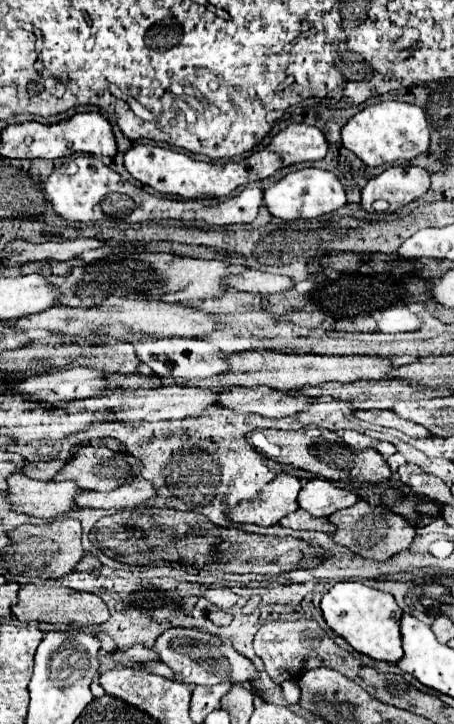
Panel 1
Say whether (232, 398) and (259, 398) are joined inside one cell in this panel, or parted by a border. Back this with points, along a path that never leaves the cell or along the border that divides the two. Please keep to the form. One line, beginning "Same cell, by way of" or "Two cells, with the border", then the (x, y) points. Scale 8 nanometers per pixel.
Same cell, by way of (246, 399)

